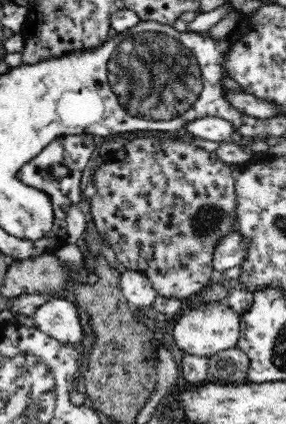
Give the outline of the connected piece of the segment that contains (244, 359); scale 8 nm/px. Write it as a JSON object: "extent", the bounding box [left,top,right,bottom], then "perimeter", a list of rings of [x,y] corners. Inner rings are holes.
{"extent":[208,347,249,385],"perimeter":[[[235,347],[220,350],[208,357],[208,382],[223,382],[223,385],[240,383],[248,375],[249,357]]]}

